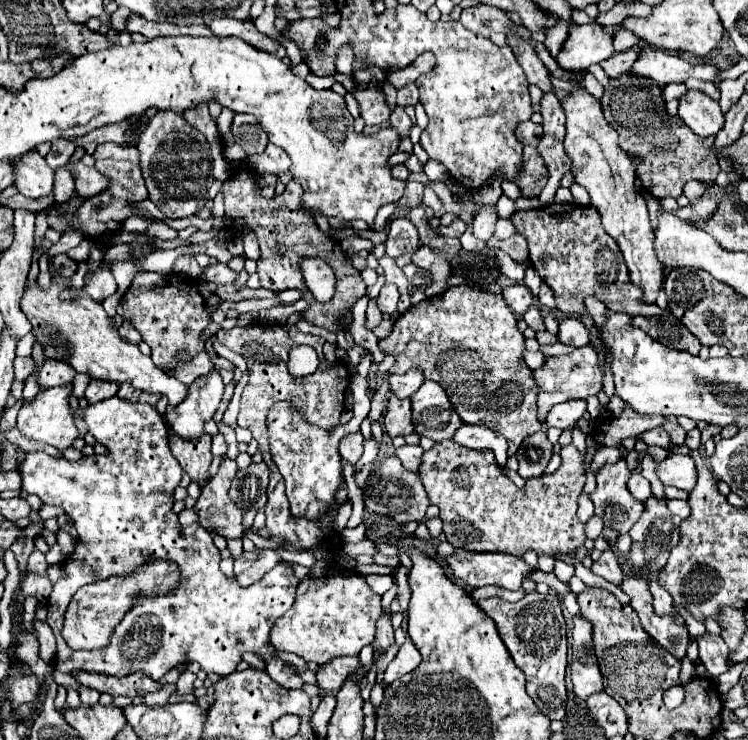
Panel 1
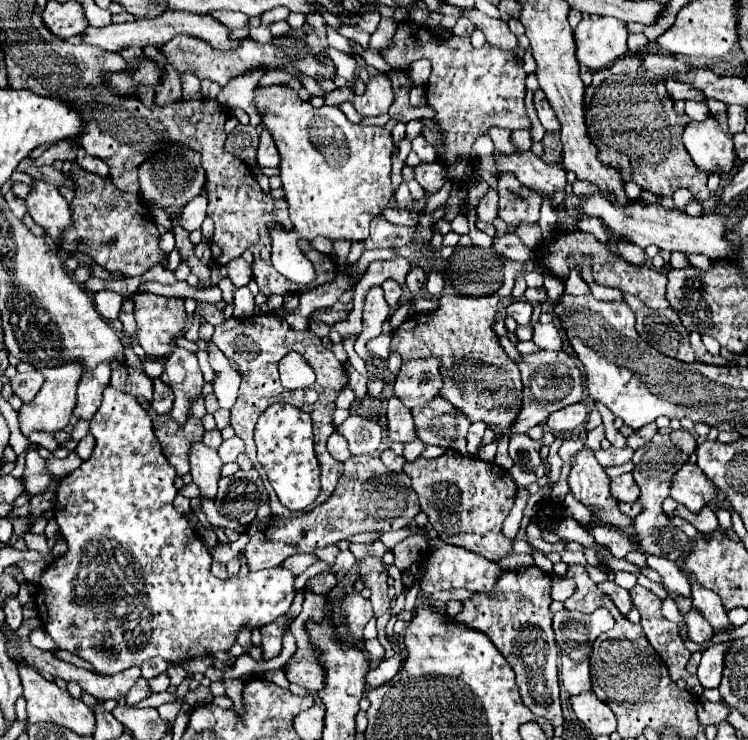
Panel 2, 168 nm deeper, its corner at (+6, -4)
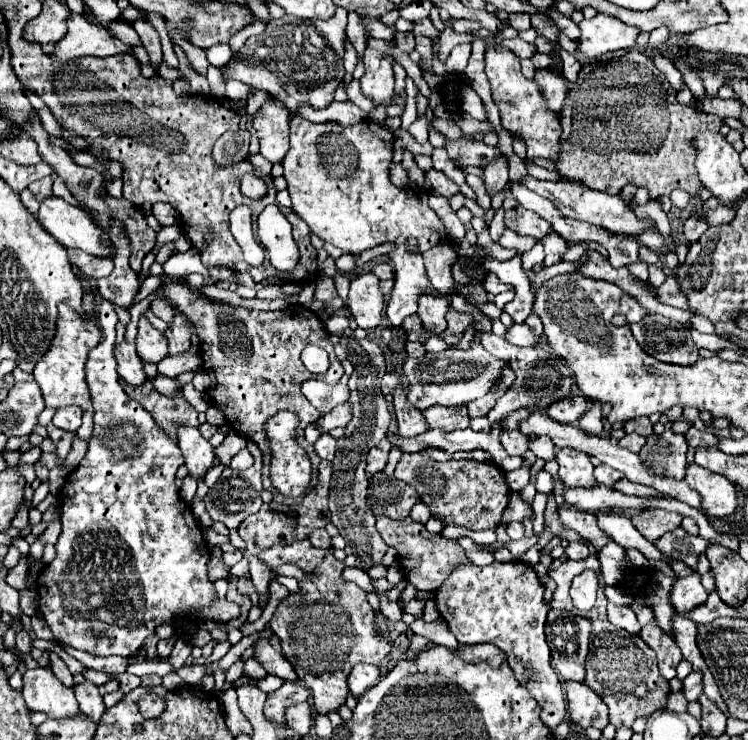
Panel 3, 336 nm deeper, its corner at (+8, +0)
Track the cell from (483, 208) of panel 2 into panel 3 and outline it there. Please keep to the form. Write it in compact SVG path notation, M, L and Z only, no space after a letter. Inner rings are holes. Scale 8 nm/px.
M495 160L495 162L491 162L489 166L485 166L483 182L485 182L487 194L489 194L491 198L497 196L497 194L507 186L507 182L509 182L507 162L505 162L505 160Z

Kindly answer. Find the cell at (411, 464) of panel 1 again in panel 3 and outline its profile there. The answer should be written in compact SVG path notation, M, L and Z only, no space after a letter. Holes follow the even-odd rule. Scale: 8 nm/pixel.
M383 438L377 446L373 446L367 454L367 472L369 474L375 474L375 472L381 472L387 464L387 456L389 456L389 450L391 450L391 442L387 438Z

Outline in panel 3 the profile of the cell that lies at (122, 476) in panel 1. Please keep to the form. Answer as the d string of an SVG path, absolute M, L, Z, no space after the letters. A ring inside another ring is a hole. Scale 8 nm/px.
M103 298L97 306L97 324L103 332L103 340L89 352L85 366L85 380L95 408L95 430L85 458L59 490L63 530L57 542L57 556L43 568L37 584L39 612L61 644L93 656L117 654L127 658L133 656L145 638L161 624L179 628L181 622L187 634L195 624L195 614L211 608L217 594L207 576L207 542L203 540L203 532L189 504L179 498L175 486L175 472L183 464L181 450L153 422L151 414L137 400L129 398L119 384L113 356L117 322L119 318L113 302Z

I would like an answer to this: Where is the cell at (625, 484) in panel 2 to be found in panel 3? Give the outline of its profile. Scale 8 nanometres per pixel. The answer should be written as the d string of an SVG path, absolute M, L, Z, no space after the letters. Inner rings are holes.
M601 464L601 466L597 466L595 468L595 478L597 478L597 482L599 484L603 484L603 486L607 486L609 490L615 490L615 482L619 482L621 478L623 478L623 474L617 474L611 466L605 466L605 464Z

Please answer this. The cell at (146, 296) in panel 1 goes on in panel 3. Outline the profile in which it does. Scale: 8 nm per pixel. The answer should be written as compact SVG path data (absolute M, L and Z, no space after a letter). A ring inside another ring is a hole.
M143 314L139 318L139 334L137 334L137 354L145 362L159 362L167 356L167 338L161 334L149 318Z

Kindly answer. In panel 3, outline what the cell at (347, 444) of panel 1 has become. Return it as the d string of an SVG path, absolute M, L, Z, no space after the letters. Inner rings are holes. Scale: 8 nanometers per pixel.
M323 434L317 442L315 442L315 452L323 458L323 460L333 460L335 458L335 450L337 450L337 440L331 434Z

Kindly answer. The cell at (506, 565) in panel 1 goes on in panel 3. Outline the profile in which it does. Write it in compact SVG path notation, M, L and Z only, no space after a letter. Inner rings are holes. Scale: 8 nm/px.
M377 516L377 530L379 530L381 538L389 546L393 546L401 558L407 558L407 562L401 562L401 568L405 572L405 578L417 590L435 592L459 564L469 562L465 550L459 546L457 540L447 540L447 538L441 538L439 534L431 534L431 532L427 532L427 528L423 524L415 522L411 518L397 522L397 520L391 520L385 516Z

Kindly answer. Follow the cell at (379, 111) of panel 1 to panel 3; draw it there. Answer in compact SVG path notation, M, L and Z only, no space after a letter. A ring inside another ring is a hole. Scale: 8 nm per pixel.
M365 50L365 74L361 78L361 90L375 104L387 104L393 96L393 68L377 50Z

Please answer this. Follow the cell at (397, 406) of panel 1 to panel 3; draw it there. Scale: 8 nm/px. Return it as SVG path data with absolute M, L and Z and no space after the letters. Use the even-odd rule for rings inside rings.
M399 386L395 389L397 390L393 392L393 406L395 406L397 424L399 424L399 434L401 438L415 438L427 430L425 418L421 416L421 410L413 410L405 402L405 392Z

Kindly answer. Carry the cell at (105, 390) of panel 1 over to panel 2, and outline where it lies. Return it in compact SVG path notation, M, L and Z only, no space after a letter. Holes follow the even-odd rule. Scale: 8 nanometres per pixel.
M97 366L91 370L91 374L83 374L79 388L77 388L77 406L73 410L73 416L81 420L91 420L101 404L101 392L109 384L111 366Z

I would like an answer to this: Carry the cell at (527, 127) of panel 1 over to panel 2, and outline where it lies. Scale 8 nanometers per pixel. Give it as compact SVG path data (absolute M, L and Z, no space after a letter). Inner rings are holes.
M491 128L491 130L489 130L489 136L491 136L491 140L493 140L493 144L495 144L495 148L497 148L499 152L503 152L503 154L513 154L513 152L515 152L513 144L509 142L511 130L503 130L503 128Z

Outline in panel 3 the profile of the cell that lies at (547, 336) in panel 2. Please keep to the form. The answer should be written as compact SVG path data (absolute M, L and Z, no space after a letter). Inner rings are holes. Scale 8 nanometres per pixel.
M513 324L507 330L507 342L515 344L515 346L523 346L523 348L531 348L539 344L539 338L535 334L535 330L531 330L527 324Z

